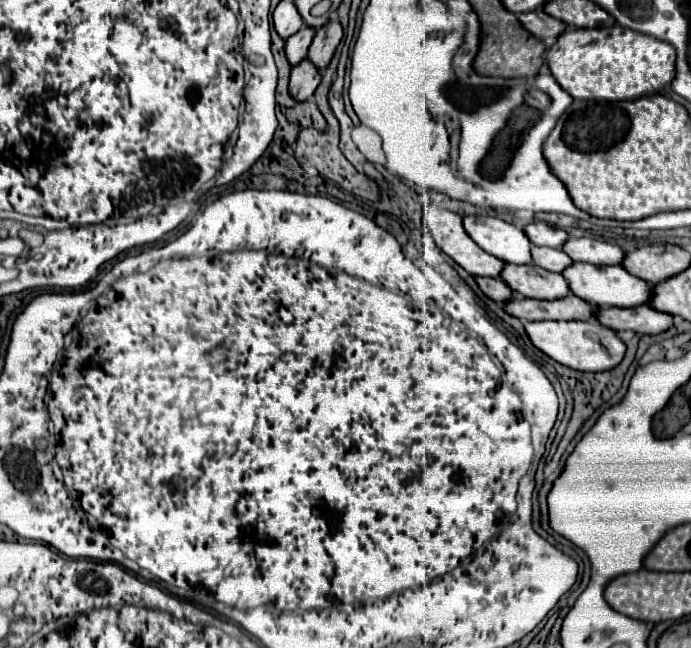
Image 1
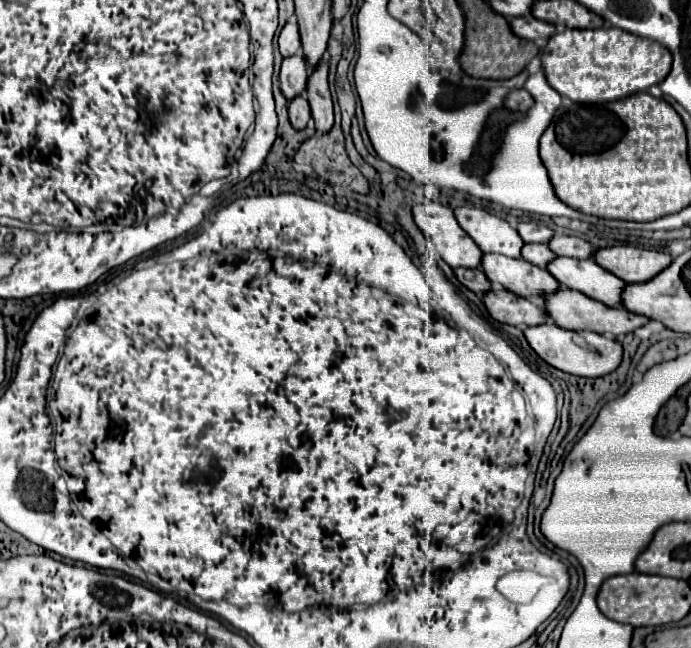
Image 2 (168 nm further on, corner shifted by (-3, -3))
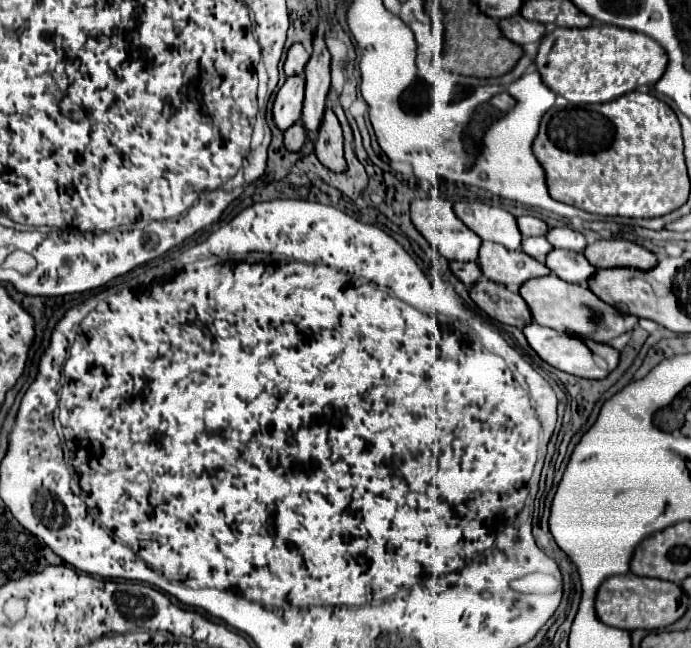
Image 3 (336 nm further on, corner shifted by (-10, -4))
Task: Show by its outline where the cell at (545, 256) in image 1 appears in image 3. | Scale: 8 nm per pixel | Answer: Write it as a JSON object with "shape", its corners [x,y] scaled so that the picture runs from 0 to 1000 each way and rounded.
{"shape":[[[760,366],[757,369],[757,387],[766,394],[766,397],[771,397],[771,400],[777,400],[777,403],[789,403],[789,397],[792,397],[792,390],[797,387],[800,381],[795,378],[795,372],[789,369],[789,366]]]}

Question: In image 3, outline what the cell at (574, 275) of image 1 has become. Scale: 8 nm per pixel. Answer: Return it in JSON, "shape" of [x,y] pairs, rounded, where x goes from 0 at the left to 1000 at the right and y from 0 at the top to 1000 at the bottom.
{"shape":[[[800,384],[792,394],[789,409],[815,434],[847,440],[847,443],[849,443],[849,431],[861,421],[861,412],[847,400],[844,390],[815,387],[815,384]]]}

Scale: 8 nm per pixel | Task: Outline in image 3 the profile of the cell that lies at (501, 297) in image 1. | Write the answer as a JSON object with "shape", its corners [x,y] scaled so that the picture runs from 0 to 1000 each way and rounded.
{"shape":[[[653,403],[650,406],[656,424],[673,440],[673,443],[682,443],[687,437],[687,431],[693,431],[696,424],[696,415],[690,406],[679,403],[679,406],[670,406],[670,403]]]}

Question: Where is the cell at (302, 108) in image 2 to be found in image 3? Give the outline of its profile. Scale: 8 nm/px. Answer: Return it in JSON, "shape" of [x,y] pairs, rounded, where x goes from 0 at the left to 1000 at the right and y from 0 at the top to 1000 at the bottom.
{"shape":[[[436,190],[418,196],[418,199],[410,205],[410,224],[412,224],[412,230],[421,233],[421,236],[433,236],[436,227],[438,227],[438,221],[441,221],[441,215],[444,215],[444,205],[438,202],[438,193],[436,193]]]}

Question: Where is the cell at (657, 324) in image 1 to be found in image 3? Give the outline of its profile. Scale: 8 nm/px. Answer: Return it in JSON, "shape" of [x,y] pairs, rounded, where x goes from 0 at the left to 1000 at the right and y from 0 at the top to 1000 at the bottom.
{"shape":[[[800,421],[789,424],[786,431],[766,431],[751,446],[751,455],[763,468],[771,495],[777,495],[780,502],[797,505],[803,511],[832,517],[838,523],[858,523],[864,529],[881,529],[893,517],[907,514],[922,502],[922,489],[919,486],[896,483],[881,468],[870,465],[861,452],[855,452],[849,443],[832,440],[832,437],[821,437],[821,434],[809,431]]]}

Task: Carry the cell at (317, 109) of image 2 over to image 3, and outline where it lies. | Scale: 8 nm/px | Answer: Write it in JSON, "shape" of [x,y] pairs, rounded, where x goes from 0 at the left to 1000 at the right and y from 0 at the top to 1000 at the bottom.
{"shape":[[[479,168],[470,171],[465,199],[456,215],[456,239],[459,245],[479,264],[496,267],[502,264],[502,252],[496,242],[496,205],[493,193]]]}

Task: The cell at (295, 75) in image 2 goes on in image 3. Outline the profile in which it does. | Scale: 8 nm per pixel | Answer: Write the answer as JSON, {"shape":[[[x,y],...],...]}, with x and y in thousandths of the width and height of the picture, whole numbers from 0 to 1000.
{"shape":[[[436,116],[415,119],[412,131],[404,137],[395,159],[395,187],[407,202],[415,202],[415,196],[427,193],[436,184],[438,137],[441,137],[441,125]]]}

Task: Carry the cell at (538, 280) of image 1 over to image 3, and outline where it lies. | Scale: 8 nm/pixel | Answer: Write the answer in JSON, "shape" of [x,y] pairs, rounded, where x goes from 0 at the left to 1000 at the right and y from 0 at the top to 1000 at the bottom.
{"shape":[[[699,372],[693,384],[693,412],[702,427],[748,449],[763,431],[795,424],[795,415],[757,387],[734,387],[722,375]]]}

